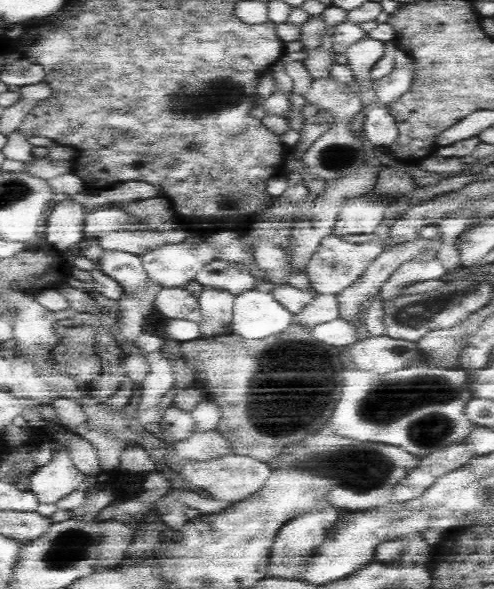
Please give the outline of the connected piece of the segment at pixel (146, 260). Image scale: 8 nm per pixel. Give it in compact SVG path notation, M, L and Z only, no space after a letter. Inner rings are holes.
M165 244L155 250L143 254L143 266L151 278L151 282L161 284L161 288L183 288L191 280L197 280L199 272L209 264L215 262L217 250L209 244Z

